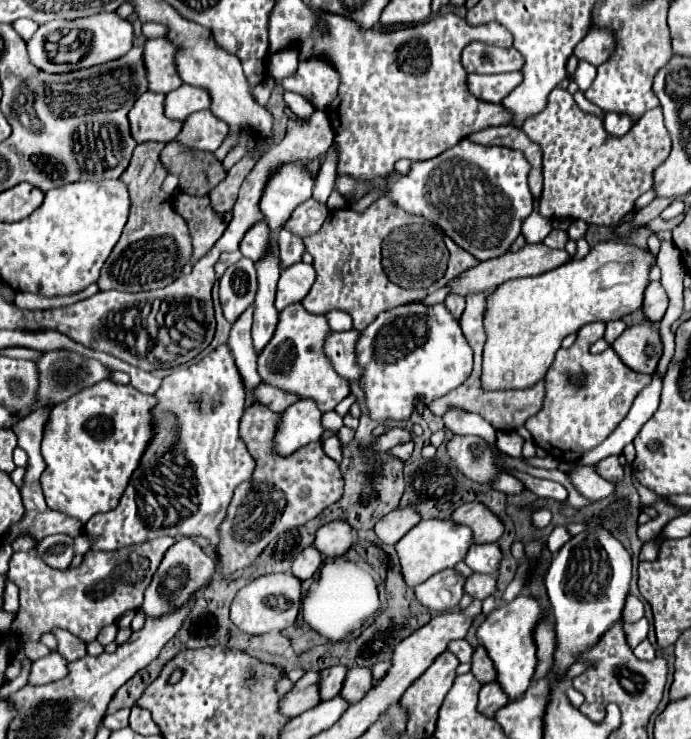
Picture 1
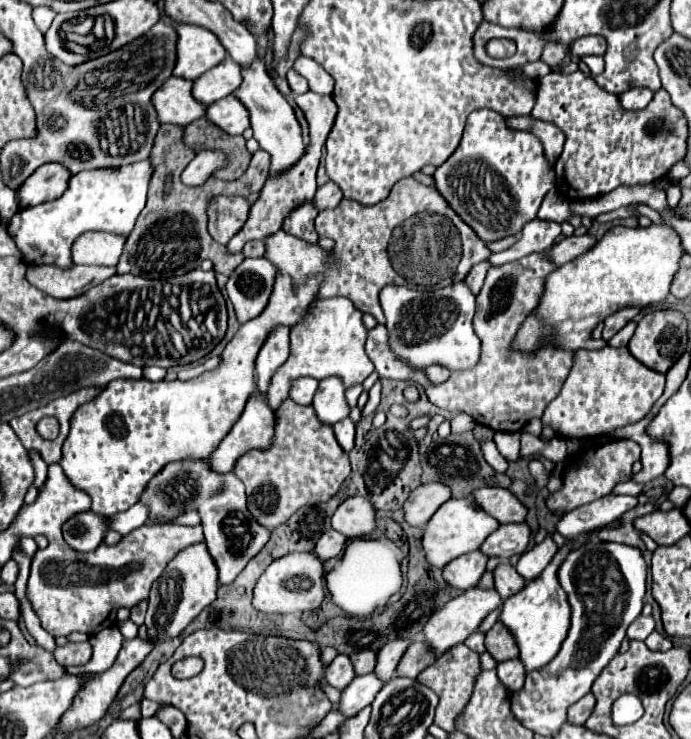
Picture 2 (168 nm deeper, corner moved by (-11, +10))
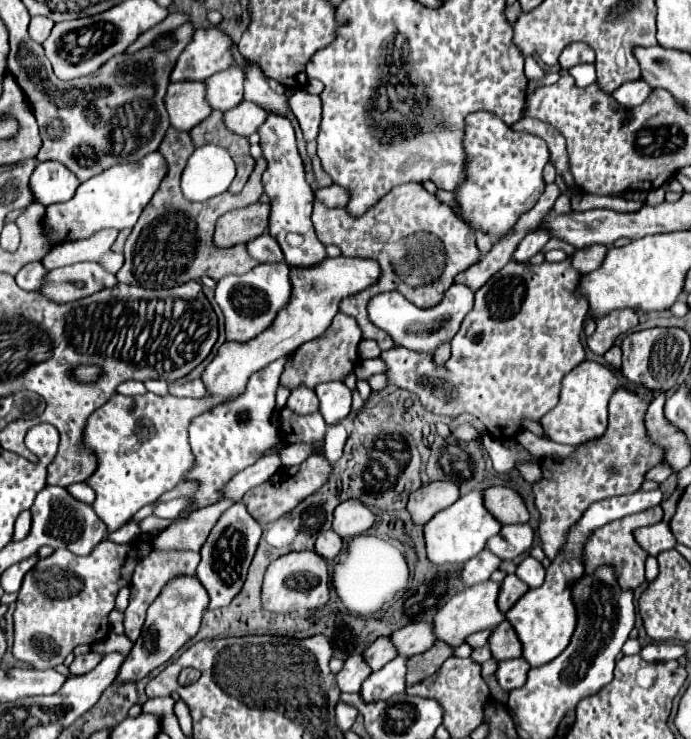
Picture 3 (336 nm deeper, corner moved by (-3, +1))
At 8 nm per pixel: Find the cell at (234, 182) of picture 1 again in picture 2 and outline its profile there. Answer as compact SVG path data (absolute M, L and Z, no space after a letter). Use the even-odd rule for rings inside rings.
M163 124L155 138L151 150L151 162L155 164L155 172L149 184L149 198L145 210L139 214L133 232L127 236L125 250L117 264L117 274L135 274L143 278L173 278L185 272L191 272L201 266L203 260L211 260L215 272L229 276L243 260L243 252L231 254L227 246L215 242L207 232L207 206L215 196L249 196L263 188L263 182L269 174L269 154L259 150L253 154L253 166L235 180L223 182L211 178L203 188L189 188L181 182L181 172L187 166L187 160L193 160L193 150L183 144L183 126Z

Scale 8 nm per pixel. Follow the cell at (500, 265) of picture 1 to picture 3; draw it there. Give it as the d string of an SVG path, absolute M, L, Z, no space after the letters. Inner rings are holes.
M589 245L589 247L577 249L571 257L571 265L573 265L573 269L577 269L581 273L595 271L601 265L605 253L607 253L605 245Z

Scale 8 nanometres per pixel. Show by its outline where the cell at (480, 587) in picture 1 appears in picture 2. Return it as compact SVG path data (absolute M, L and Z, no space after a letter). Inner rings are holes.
M505 560L495 570L495 590L501 594L501 598L509 598L517 594L525 586L525 578Z

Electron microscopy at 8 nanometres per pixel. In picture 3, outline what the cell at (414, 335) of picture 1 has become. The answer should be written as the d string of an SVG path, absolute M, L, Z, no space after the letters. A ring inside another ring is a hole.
M453 283L443 301L437 303L435 307L429 309L419 309L417 305L413 305L411 301L407 301L401 293L379 293L375 297L371 297L367 311L369 311L369 319L383 331L387 331L395 345L401 345L405 349L411 351L419 351L419 353L427 353L427 355L435 355L435 351L443 345L443 343L451 343L451 339L455 337L455 333L459 331L461 321L465 319L465 315L473 309L473 291L465 285L457 285Z

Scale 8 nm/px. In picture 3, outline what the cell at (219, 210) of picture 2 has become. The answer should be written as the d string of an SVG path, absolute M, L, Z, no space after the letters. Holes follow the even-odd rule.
M253 203L243 209L233 209L217 219L213 243L215 247L233 247L249 243L267 229L267 205Z

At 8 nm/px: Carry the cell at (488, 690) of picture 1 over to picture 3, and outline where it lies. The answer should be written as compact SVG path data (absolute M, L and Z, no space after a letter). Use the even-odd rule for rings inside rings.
M519 657L519 659L509 659L509 661L501 661L501 663L499 663L499 669L497 669L495 677L497 677L499 685L501 685L505 691L513 691L513 689L523 687L529 669L531 669L531 667L529 667L527 661L523 661L523 657Z

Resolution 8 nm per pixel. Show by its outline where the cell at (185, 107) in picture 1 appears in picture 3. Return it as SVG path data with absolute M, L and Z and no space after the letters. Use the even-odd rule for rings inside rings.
M229 67L227 71L215 73L205 81L205 99L211 109L227 111L243 99L243 71Z

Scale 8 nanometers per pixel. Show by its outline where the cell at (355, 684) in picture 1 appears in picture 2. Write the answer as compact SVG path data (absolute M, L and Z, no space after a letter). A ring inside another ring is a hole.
M395 638L395 640L387 642L379 650L375 674L379 674L379 678L383 678L383 680L389 680L393 676L397 664L399 664L399 660L405 654L405 650L407 650L409 644L411 644L411 640L405 640L405 638Z

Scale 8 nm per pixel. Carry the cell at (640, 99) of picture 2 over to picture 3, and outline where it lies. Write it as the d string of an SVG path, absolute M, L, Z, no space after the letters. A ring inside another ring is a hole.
M639 79L639 81L631 81L631 83L625 83L623 87L619 87L613 93L613 97L621 107L637 107L647 99L649 93L651 93L651 87L647 87L647 83L643 79Z

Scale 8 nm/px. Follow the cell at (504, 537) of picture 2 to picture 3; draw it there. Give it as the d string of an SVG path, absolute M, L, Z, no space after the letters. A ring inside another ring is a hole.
M503 525L501 531L487 541L487 549L501 561L513 561L515 557L529 551L533 545L531 525Z

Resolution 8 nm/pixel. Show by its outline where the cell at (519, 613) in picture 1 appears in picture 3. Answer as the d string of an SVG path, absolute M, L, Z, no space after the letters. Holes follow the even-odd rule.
M637 491L631 495L621 495L621 497L609 497L603 501L593 503L583 515L581 519L571 527L571 531L567 533L565 545L561 547L559 555L551 561L551 565L547 567L547 575L545 575L545 583L537 589L529 589L507 613L505 619L513 625L521 645L523 645L523 659L531 665L531 667L541 667L549 661L553 661L567 645L569 639L573 635L575 623L577 623L577 613L571 601L571 583L575 579L579 579L579 575L585 573L585 565L583 565L583 555L585 555L585 543L589 541L591 533L603 525L607 525L609 521L645 511L649 507L655 507L661 503L661 491Z

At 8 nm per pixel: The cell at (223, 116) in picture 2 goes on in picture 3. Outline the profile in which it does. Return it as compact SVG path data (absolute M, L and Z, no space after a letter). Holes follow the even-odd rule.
M241 101L237 107L223 113L223 123L231 133L249 137L251 133L255 133L259 129L259 125L263 123L265 117L267 117L267 111L263 107L259 107L251 101Z

